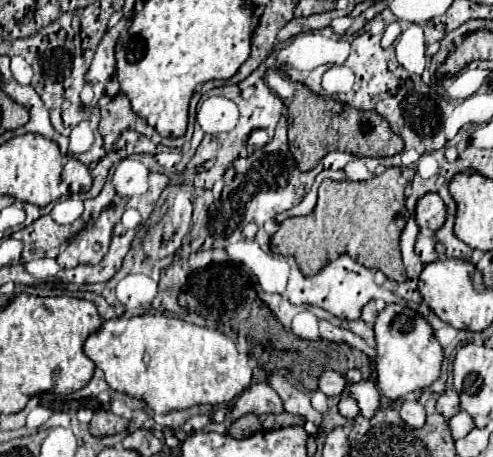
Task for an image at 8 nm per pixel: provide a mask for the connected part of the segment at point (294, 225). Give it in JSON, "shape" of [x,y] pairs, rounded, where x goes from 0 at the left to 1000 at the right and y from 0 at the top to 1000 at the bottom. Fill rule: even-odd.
{"shape":[[[787,365],[775,383],[730,400],[657,392],[649,400],[649,431],[637,466],[580,479],[552,519],[552,549],[596,562],[621,606],[641,602],[702,554],[738,584],[775,593],[795,615],[824,615],[811,562],[811,510],[828,479],[819,414],[836,387],[836,379],[824,379],[828,374],[815,374],[811,365]]]}

